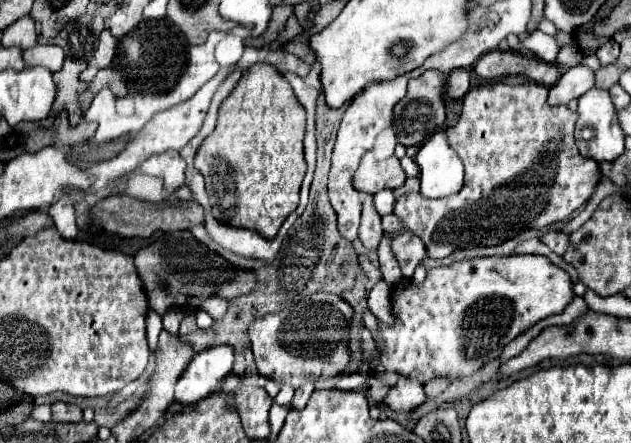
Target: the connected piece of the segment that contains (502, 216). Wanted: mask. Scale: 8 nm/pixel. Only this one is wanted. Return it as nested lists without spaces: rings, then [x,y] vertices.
[[[535,82],[517,86],[477,86],[467,92],[457,126],[447,128],[449,146],[457,152],[465,166],[463,188],[457,194],[437,200],[423,198],[421,194],[401,196],[397,198],[393,210],[393,214],[401,220],[401,226],[423,240],[429,258],[445,258],[459,248],[503,244],[523,230],[547,228],[553,222],[567,220],[587,202],[593,186],[601,180],[599,166],[595,160],[581,156],[575,146],[573,128],[577,114],[569,112],[567,106],[547,104],[547,94],[547,86]]]

